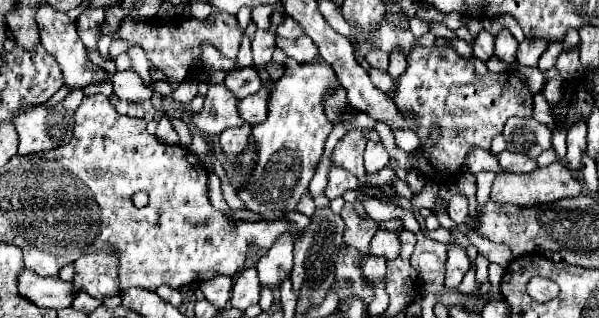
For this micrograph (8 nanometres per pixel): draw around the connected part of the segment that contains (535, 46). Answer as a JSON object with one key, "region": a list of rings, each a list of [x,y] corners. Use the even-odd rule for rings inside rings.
{"region":[[[526,38],[518,46],[518,58],[516,62],[522,66],[538,66],[540,56],[548,50],[548,42],[536,40],[536,38]]]}

